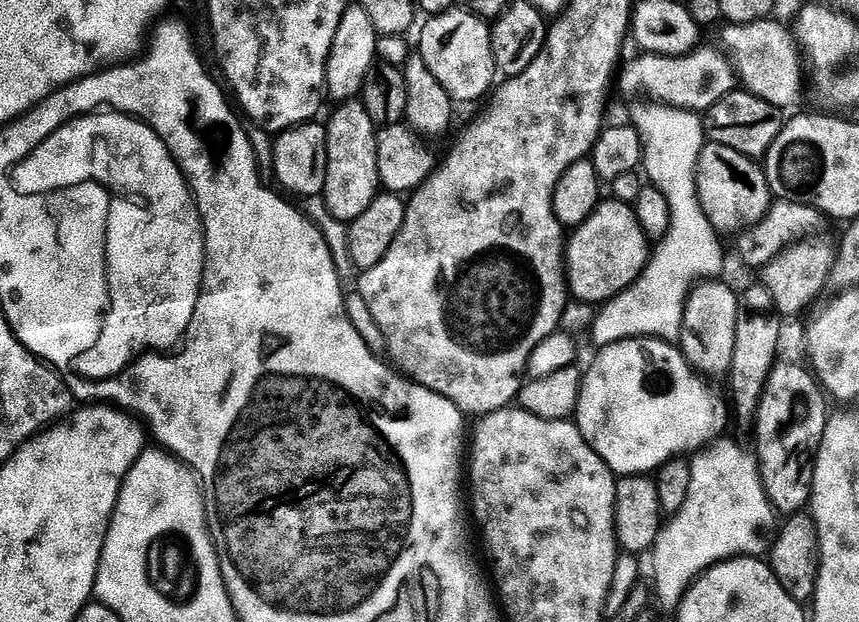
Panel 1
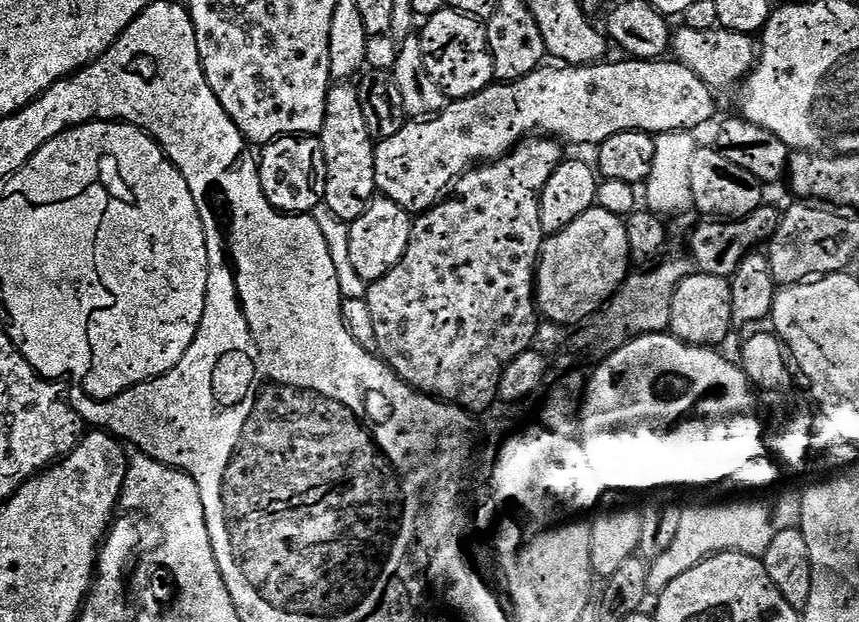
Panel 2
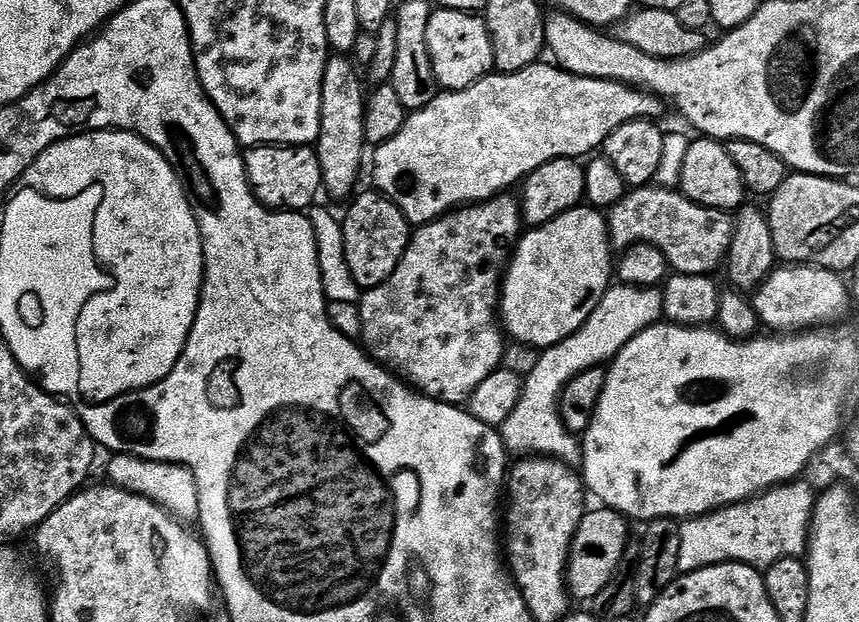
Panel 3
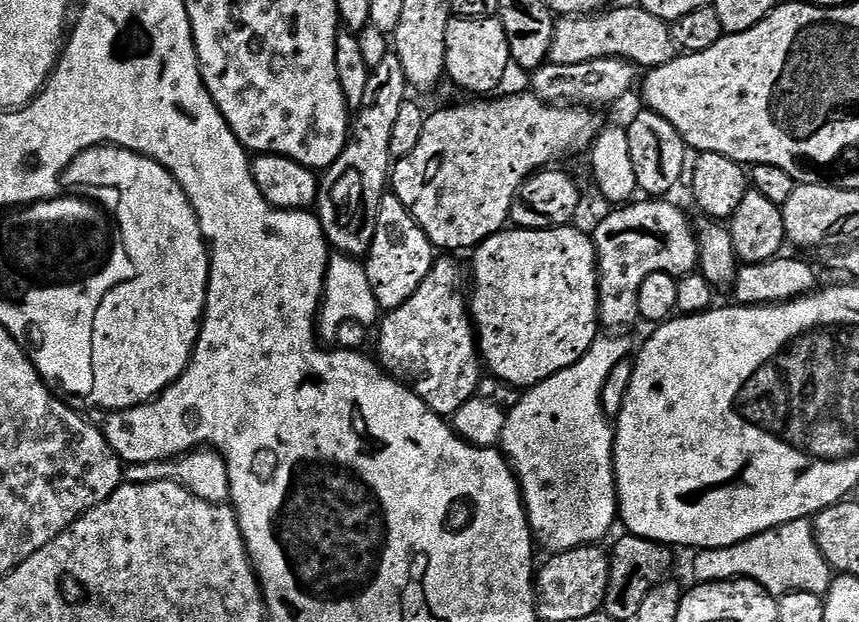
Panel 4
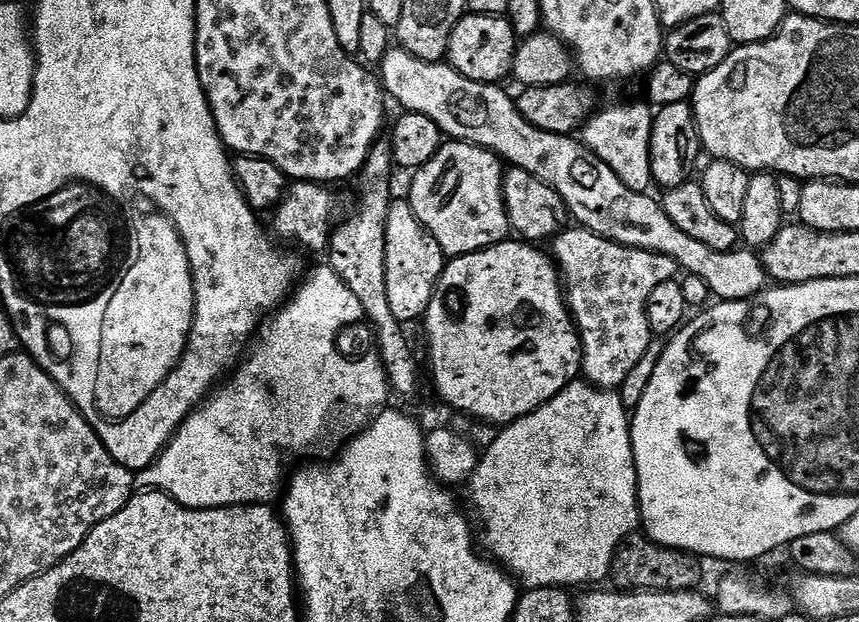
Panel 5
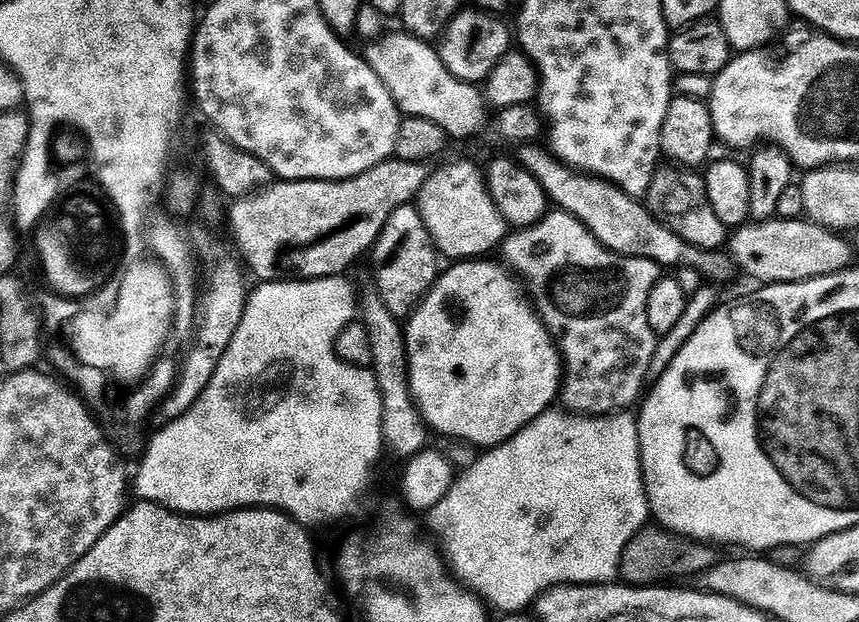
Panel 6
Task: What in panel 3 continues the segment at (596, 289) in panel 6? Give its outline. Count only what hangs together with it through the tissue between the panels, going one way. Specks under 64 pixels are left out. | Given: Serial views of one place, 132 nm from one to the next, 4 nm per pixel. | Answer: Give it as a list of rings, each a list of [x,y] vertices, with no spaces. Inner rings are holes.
[[[645,186],[625,195],[607,217],[610,239],[617,249],[631,250],[637,244],[657,248],[681,276],[706,276],[727,259],[732,245],[734,220],[719,208],[704,208],[687,200],[683,192]]]

